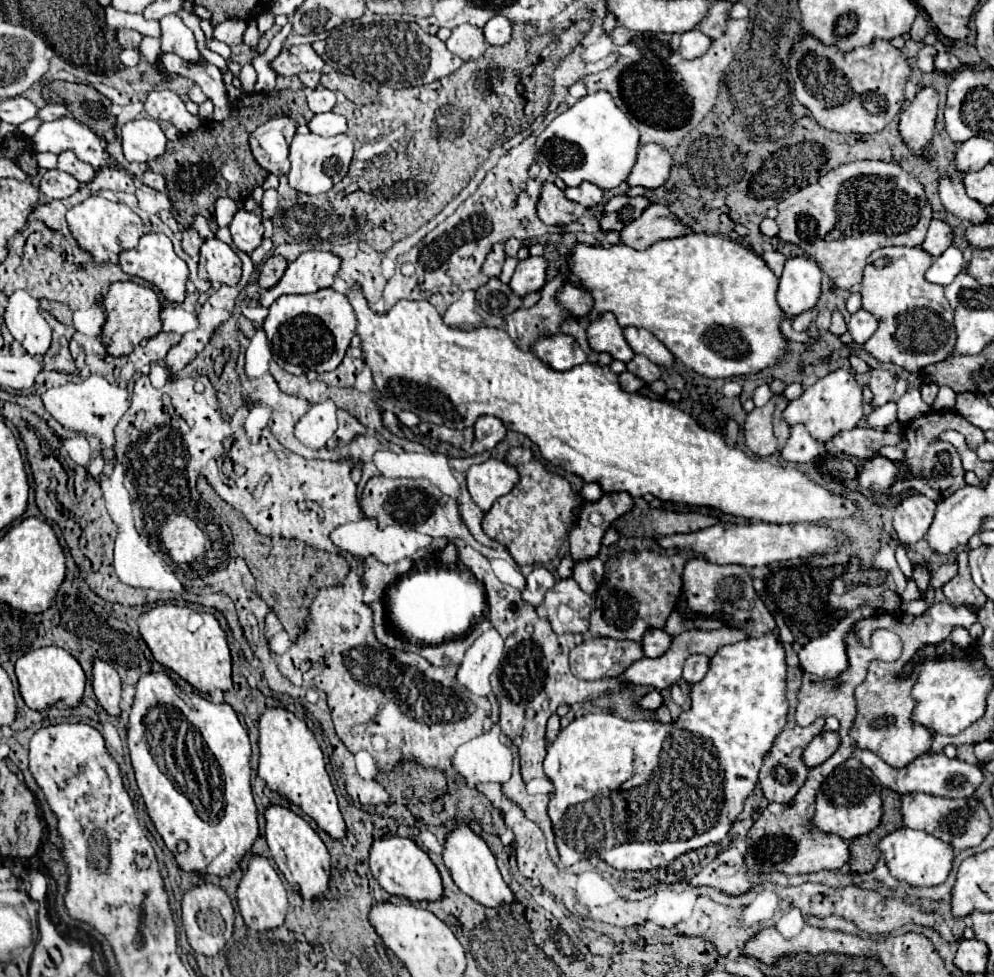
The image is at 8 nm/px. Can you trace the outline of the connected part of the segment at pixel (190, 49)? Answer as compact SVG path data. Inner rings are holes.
M175 14L163 16L161 30L163 30L163 34L161 34L163 52L173 52L173 54L181 56L185 62L195 62L195 64L205 62L203 54L197 50L193 32L183 24L183 20L179 16L175 16Z

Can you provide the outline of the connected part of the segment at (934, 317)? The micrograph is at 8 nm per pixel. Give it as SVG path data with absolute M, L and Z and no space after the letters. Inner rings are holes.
M879 248L867 258L861 282L863 310L879 318L877 332L861 346L879 362L893 362L909 372L919 372L927 364L941 362L953 354L955 328L951 306L943 294L943 286L929 284L923 274L933 258L921 248ZM895 312L895 314L875 314Z

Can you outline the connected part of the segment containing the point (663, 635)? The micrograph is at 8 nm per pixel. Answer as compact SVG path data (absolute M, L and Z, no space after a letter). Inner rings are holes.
M657 628L647 630L643 636L643 642L641 642L643 654L647 658L659 658L661 654L665 654L665 650L669 646L671 646L671 636L665 630L657 630Z

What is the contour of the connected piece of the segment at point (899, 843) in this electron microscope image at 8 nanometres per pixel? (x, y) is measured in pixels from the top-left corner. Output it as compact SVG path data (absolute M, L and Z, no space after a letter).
M899 828L887 834L877 848L881 852L881 858L885 860L885 866L889 868L889 874L909 886L937 886L947 878L953 866L951 846L939 842L939 838L931 838L931 834L923 834L921 830Z

